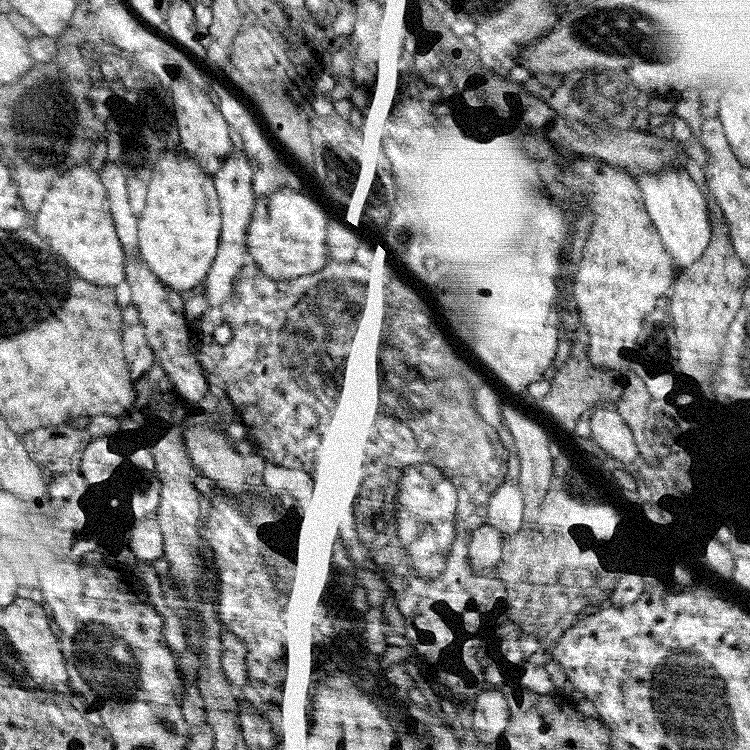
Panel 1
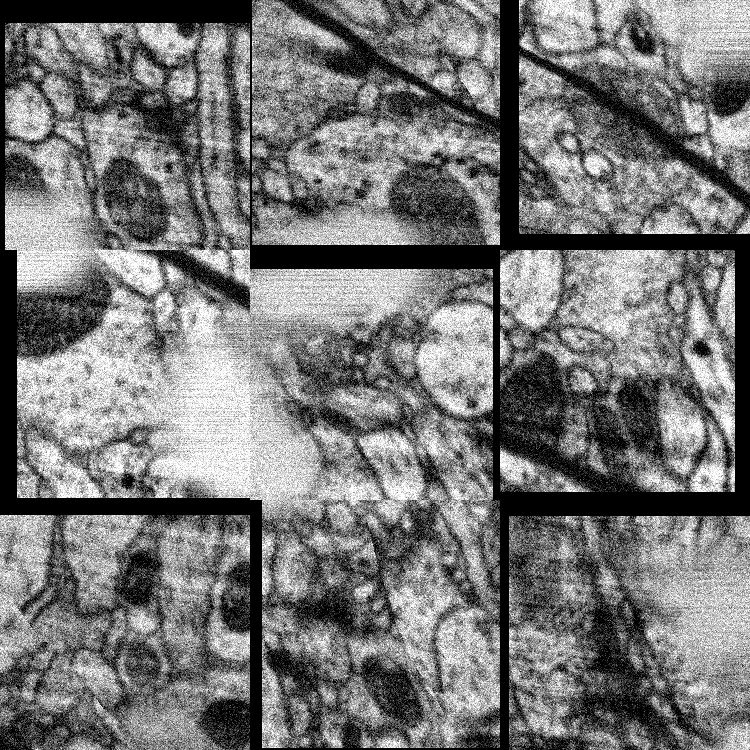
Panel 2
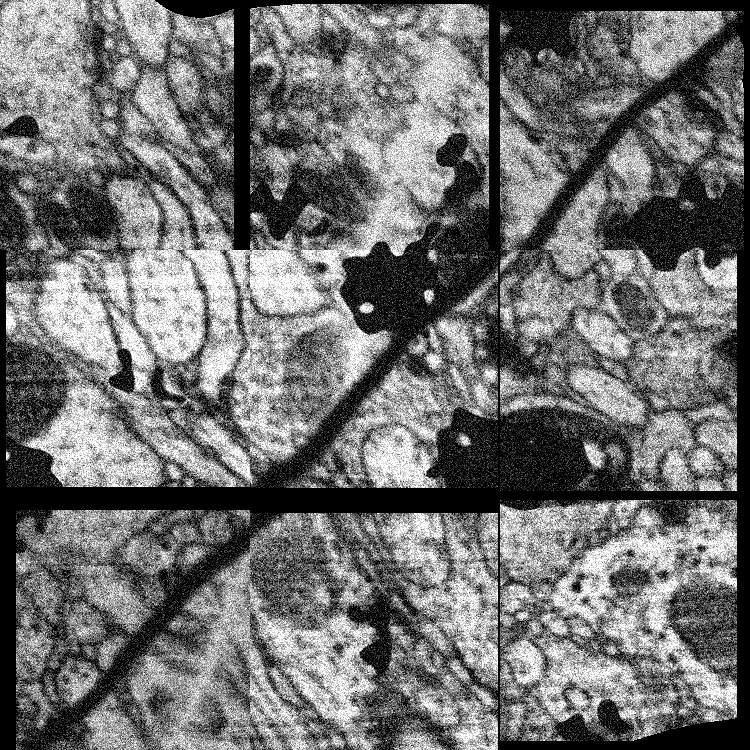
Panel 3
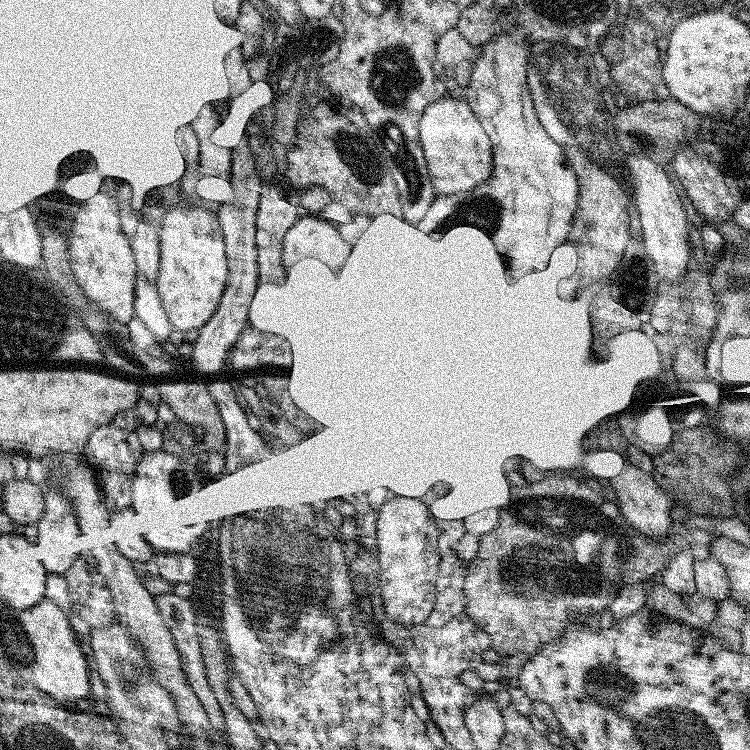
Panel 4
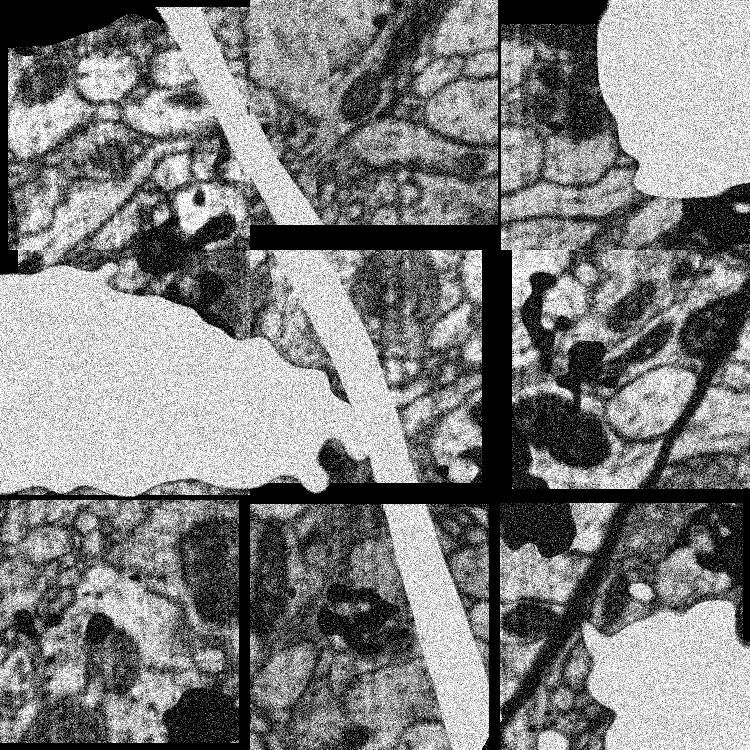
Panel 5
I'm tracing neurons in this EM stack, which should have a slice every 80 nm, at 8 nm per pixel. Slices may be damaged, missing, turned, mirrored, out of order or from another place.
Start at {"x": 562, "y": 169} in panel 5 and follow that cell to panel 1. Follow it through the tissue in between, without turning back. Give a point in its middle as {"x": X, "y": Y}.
{"x": 205, "y": 133}

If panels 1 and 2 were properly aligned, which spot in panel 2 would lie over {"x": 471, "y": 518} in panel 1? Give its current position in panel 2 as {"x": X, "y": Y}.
{"x": 711, "y": 536}

